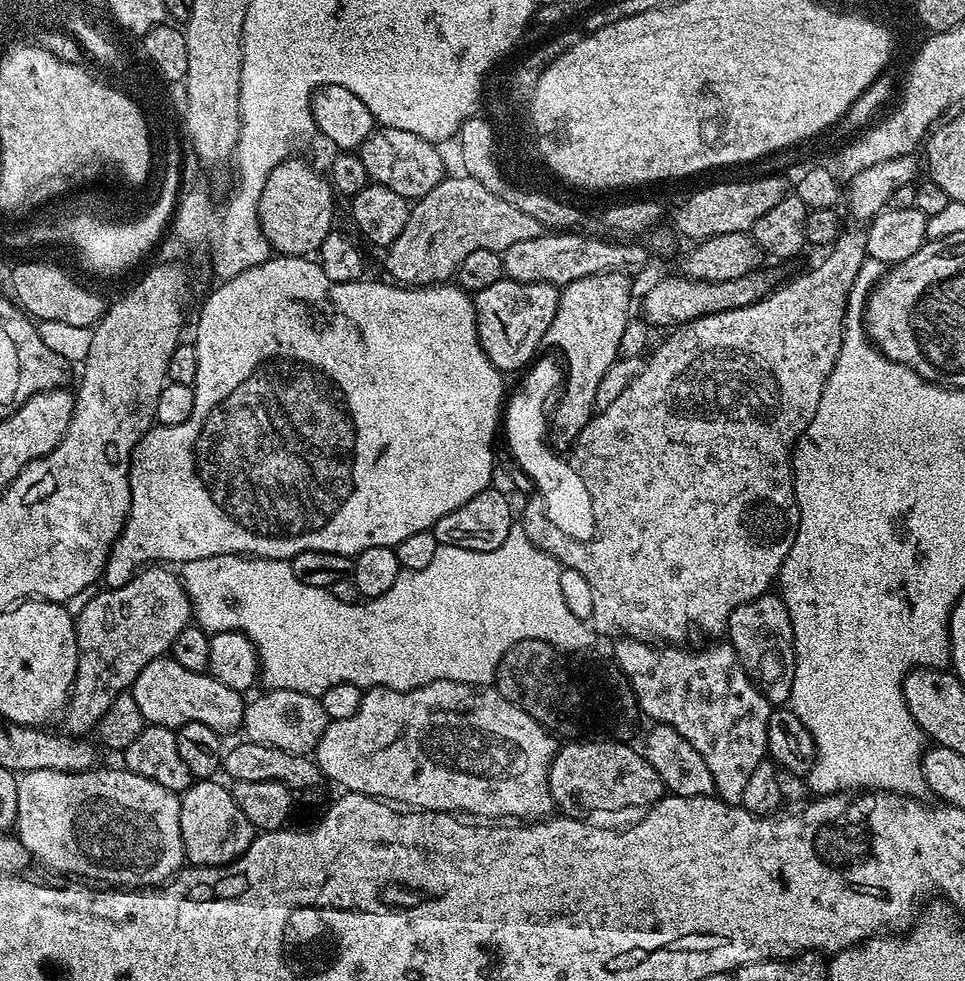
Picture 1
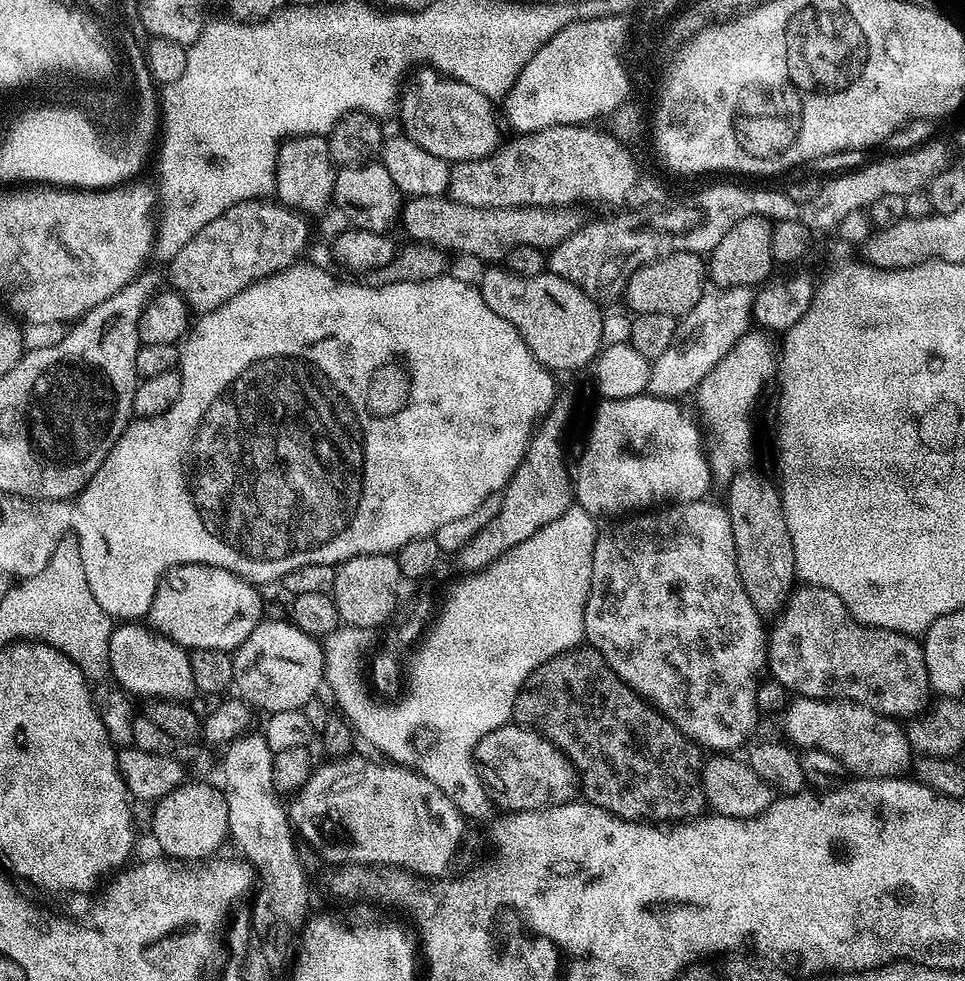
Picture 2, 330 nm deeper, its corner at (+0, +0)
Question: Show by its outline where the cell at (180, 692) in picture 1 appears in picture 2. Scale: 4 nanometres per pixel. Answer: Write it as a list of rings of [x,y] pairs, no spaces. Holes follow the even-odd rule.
[[[124,622],[113,627],[110,638],[110,676],[125,692],[135,694],[140,698],[155,698],[157,700],[191,701],[196,687],[194,674],[190,674],[189,649],[175,644],[169,636],[161,636],[159,632],[140,622]]]

